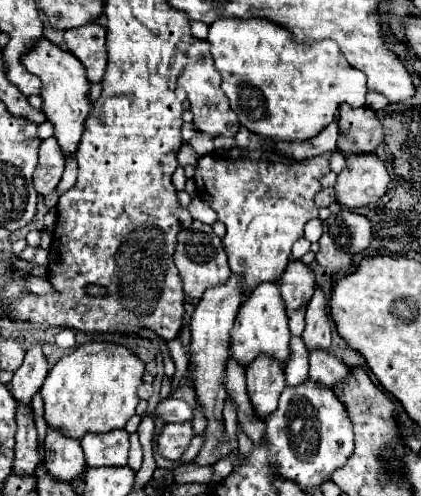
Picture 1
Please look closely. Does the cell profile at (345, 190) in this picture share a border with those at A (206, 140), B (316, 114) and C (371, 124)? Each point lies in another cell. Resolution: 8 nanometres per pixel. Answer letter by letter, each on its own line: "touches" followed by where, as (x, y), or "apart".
A: apart
B: apart
C: touches (360, 153)

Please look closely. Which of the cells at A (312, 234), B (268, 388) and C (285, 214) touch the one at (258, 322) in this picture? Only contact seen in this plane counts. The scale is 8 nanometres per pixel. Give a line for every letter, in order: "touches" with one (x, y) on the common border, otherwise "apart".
A: apart
B: touches (268, 356)
C: touches (260, 284)

